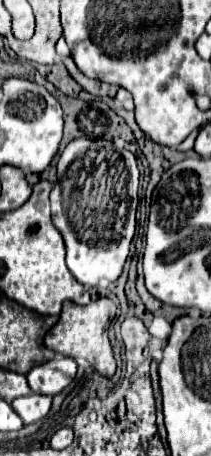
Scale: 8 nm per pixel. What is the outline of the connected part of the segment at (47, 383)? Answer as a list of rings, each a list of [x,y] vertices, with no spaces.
[[[56,356],[28,372],[28,384],[36,394],[56,396],[76,376],[76,362],[68,356]]]

